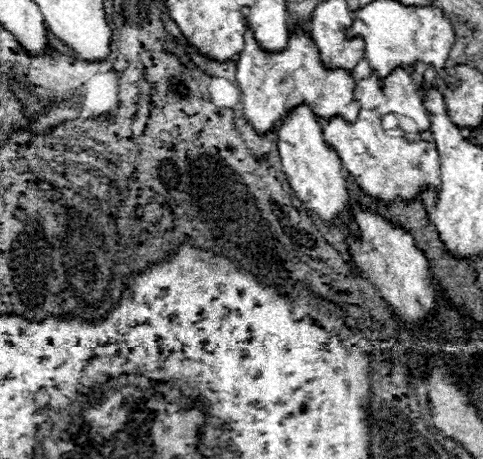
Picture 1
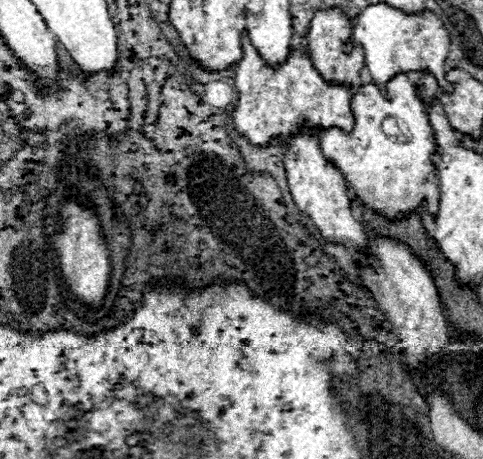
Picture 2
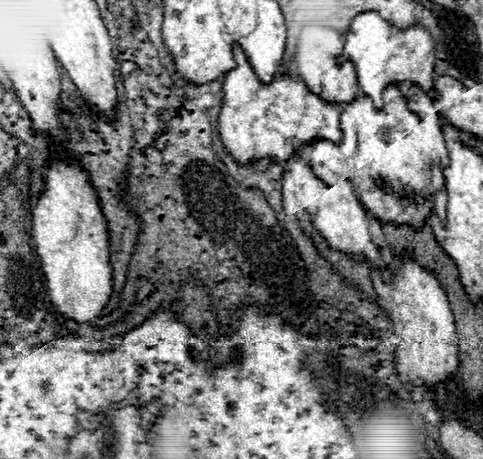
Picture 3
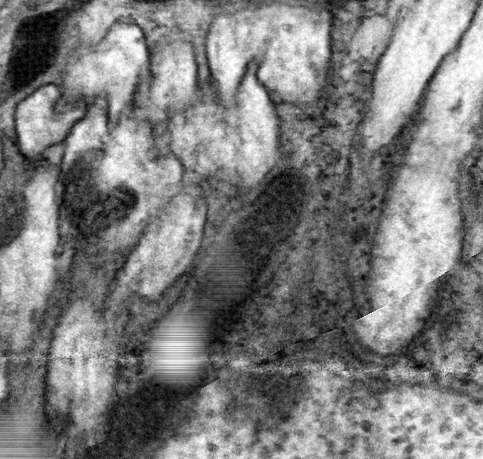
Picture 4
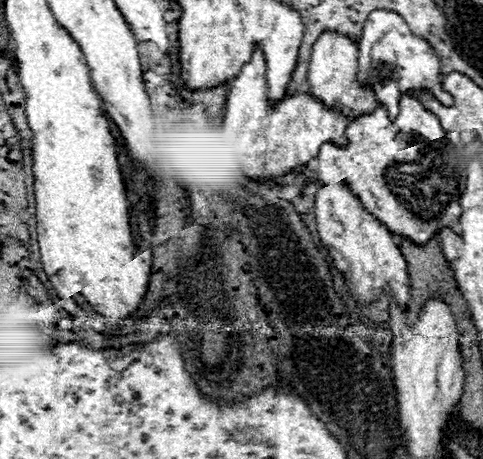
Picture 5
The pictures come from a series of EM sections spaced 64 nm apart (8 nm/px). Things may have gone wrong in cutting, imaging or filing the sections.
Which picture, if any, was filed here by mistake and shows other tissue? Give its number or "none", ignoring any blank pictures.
none

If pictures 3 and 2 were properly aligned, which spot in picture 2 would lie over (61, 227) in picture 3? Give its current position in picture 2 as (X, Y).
(70, 223)

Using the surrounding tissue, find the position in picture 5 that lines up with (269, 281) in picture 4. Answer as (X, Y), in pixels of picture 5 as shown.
(246, 248)

